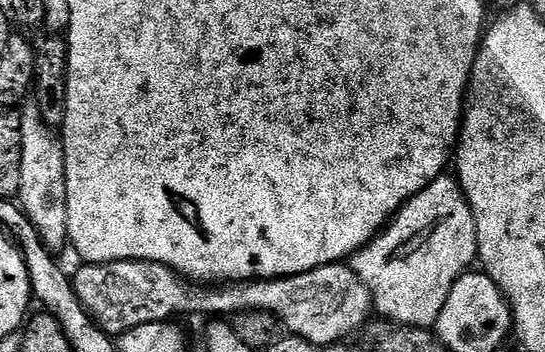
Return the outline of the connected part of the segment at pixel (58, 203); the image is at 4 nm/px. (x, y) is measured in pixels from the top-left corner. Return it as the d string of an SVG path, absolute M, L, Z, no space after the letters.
M27 103L20 113L20 124L16 129L17 144L22 150L18 203L38 230L47 248L53 252L59 252L64 246L67 247L69 241L63 141L41 118L41 112L38 111L35 103Z

